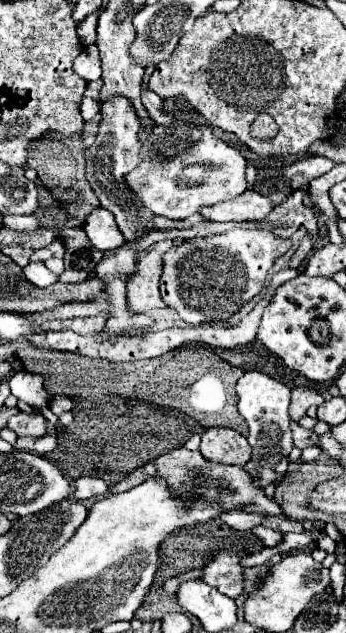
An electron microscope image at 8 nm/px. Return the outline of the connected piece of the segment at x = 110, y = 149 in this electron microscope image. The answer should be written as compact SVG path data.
M116 97L114 101L106 101L106 105L100 107L102 119L98 123L98 133L94 145L86 151L86 179L100 199L100 205L114 213L118 227L126 235L128 241L134 241L142 237L146 231L152 229L152 213L144 209L144 205L128 191L124 185L124 173L138 167L138 151L140 151L140 121L138 113L134 113L134 105L126 101L126 97Z

